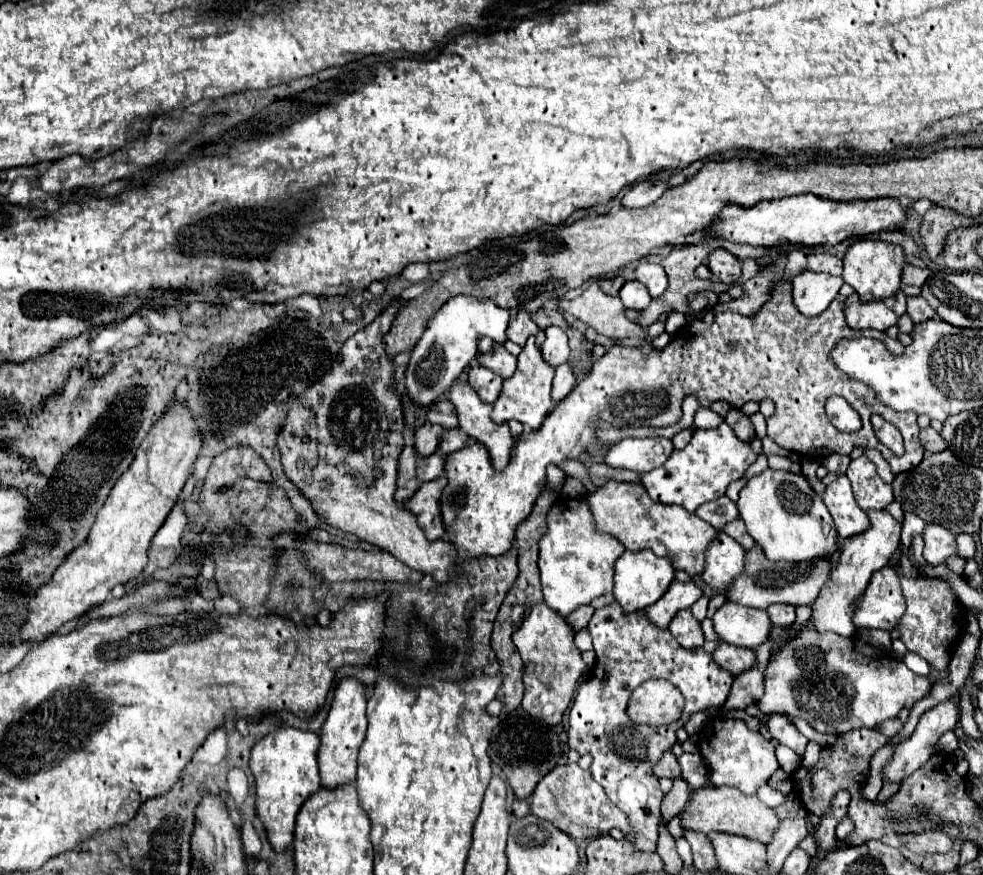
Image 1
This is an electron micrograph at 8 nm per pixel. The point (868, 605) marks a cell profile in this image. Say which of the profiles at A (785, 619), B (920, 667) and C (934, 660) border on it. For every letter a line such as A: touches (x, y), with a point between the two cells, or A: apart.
A: apart
B: apart
C: touches (903, 599)

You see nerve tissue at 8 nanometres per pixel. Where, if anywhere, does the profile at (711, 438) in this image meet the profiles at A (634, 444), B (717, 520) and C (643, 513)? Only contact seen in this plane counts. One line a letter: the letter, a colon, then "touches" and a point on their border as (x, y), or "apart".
A: touches (660, 465)
B: touches (709, 501)
C: touches (662, 503)

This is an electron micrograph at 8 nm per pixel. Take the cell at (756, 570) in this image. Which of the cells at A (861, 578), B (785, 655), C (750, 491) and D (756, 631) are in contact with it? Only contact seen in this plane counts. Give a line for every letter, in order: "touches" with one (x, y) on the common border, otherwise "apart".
A: touches (823, 586)
B: apart
C: touches (787, 560)
D: touches (746, 605)

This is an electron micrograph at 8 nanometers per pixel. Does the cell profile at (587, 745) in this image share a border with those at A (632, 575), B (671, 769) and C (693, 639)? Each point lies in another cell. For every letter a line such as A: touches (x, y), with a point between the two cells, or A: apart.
A: touches (624, 611)
B: touches (657, 762)
C: touches (679, 643)

